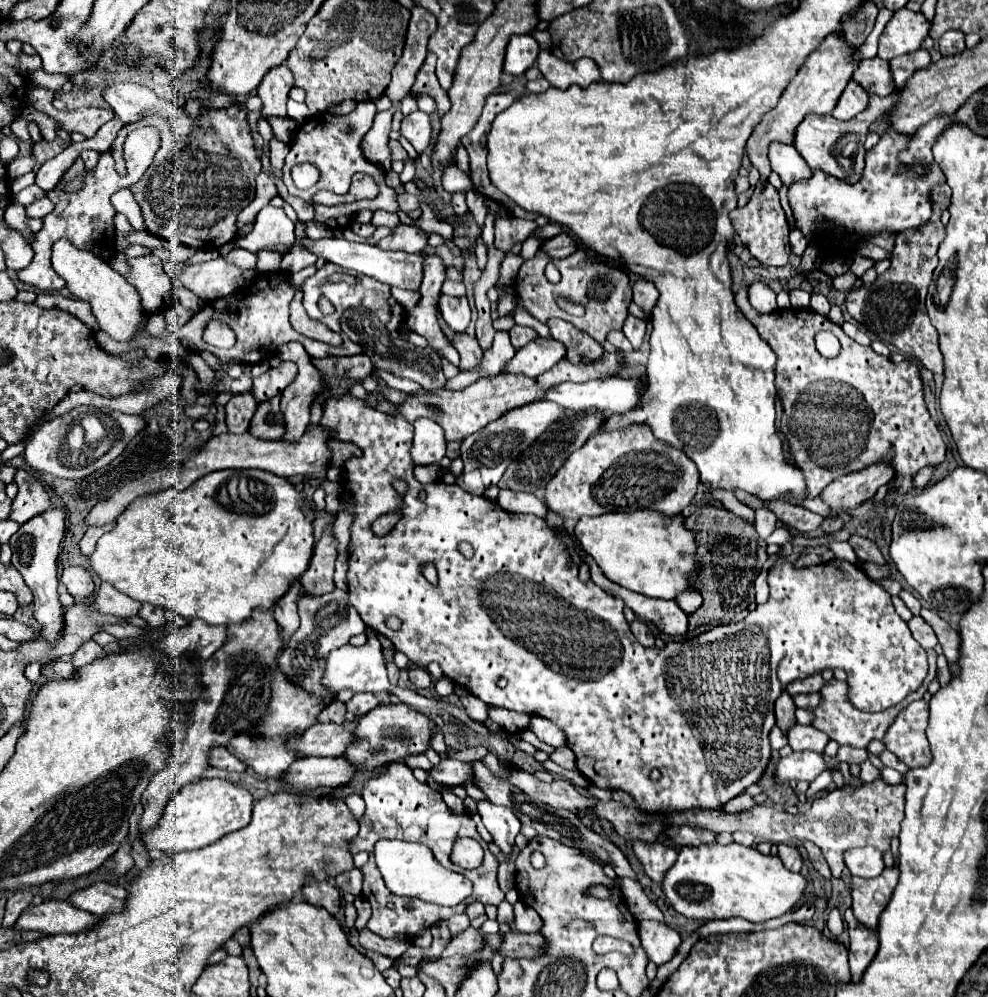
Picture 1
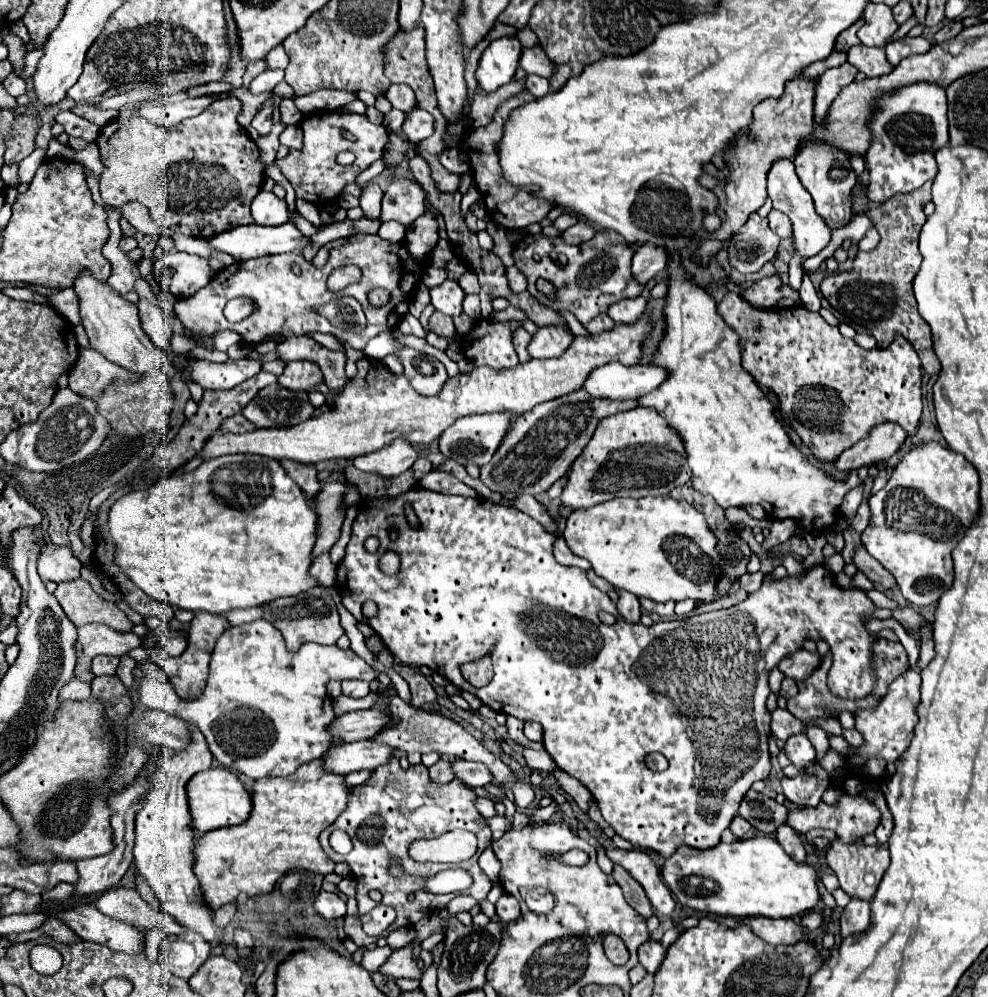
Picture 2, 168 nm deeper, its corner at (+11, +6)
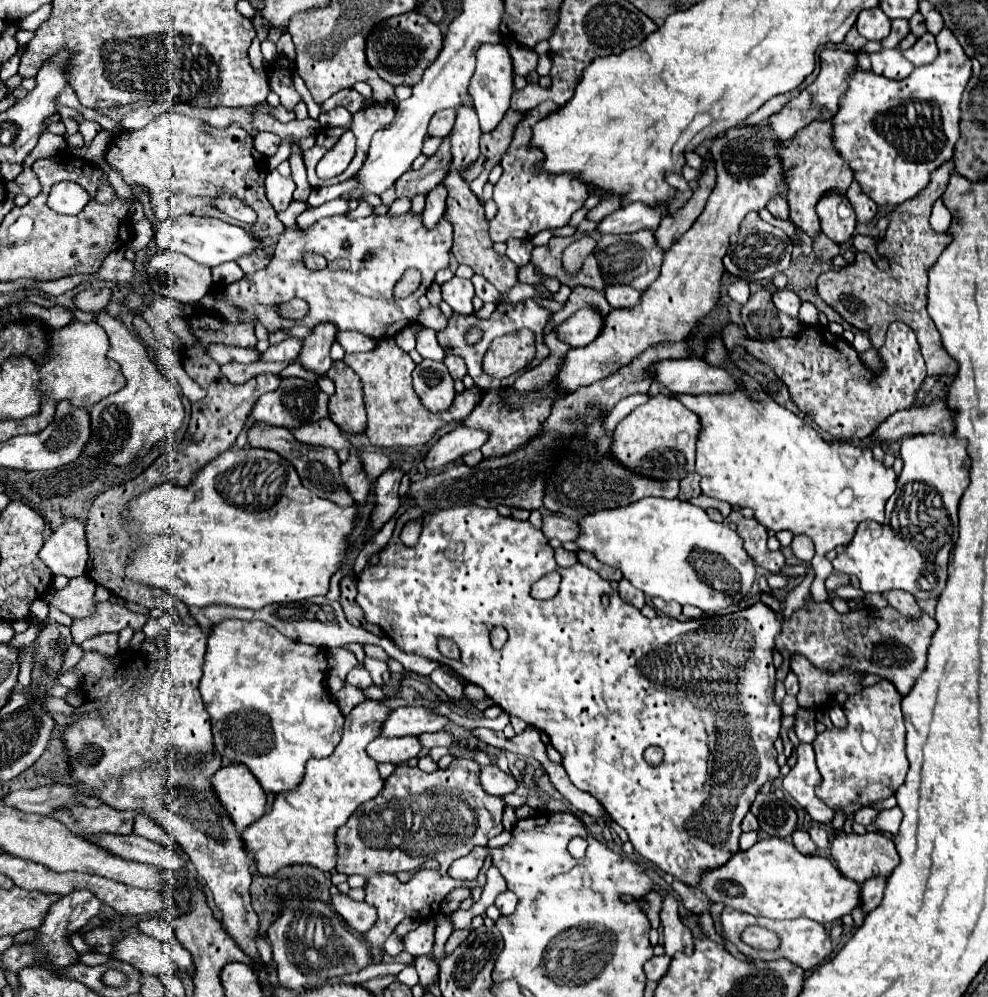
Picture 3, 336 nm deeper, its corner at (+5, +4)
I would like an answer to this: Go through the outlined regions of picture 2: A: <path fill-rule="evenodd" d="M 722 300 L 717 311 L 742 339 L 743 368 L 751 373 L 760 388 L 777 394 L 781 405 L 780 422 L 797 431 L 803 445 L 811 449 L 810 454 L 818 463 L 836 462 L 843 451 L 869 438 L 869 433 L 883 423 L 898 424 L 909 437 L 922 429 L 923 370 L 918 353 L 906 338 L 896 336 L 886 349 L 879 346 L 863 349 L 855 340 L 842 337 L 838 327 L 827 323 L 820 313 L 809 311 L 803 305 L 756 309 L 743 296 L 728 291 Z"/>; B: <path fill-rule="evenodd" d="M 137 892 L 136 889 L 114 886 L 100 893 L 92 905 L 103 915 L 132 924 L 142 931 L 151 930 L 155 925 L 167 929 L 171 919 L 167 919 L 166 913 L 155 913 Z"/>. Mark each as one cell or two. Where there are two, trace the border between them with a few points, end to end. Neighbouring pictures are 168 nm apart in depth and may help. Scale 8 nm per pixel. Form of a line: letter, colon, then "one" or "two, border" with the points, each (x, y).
A: one
B: one

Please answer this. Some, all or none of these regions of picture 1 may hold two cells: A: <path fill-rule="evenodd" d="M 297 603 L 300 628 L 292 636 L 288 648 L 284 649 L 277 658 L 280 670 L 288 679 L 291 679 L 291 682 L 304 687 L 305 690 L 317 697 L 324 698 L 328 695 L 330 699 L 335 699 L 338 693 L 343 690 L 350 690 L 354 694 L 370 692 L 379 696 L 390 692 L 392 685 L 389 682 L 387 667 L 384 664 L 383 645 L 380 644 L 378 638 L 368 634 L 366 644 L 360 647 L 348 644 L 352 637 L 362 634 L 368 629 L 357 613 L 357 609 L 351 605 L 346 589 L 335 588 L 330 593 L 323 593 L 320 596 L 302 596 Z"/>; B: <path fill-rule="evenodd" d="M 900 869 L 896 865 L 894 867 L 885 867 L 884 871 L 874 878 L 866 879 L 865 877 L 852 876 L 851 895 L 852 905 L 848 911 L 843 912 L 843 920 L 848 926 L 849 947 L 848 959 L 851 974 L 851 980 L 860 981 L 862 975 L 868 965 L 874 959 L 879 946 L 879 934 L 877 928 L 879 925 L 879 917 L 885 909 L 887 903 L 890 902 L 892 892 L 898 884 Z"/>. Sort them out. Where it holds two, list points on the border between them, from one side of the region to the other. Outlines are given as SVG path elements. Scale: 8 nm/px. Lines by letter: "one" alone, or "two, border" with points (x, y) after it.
A: two, border (347, 644), (334, 648), (325, 657), (325, 667), (320, 683), (327, 694)
B: two, border (852, 910), (852, 914), (863, 925), (876, 930)

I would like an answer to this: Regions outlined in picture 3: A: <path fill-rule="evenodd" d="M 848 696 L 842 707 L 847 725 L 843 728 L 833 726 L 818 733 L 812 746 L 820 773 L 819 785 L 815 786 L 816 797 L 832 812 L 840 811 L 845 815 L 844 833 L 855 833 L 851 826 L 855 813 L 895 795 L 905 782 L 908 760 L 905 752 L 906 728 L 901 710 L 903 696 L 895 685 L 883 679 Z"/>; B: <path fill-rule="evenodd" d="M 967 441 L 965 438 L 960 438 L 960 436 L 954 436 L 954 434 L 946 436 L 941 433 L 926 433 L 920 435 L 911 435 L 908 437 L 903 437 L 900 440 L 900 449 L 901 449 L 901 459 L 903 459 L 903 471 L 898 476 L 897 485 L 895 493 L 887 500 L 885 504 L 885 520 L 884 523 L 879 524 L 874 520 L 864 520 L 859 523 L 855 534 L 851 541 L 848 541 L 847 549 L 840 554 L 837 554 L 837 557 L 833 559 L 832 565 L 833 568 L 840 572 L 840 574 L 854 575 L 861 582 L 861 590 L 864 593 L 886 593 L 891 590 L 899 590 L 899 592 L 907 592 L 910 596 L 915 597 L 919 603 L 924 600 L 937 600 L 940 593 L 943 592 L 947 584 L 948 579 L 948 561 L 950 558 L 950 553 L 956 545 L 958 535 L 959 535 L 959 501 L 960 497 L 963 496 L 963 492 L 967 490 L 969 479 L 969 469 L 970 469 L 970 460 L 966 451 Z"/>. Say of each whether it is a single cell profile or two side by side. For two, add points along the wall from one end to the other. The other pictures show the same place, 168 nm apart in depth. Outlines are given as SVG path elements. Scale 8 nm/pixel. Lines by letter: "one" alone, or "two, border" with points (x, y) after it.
A: one
B: one

